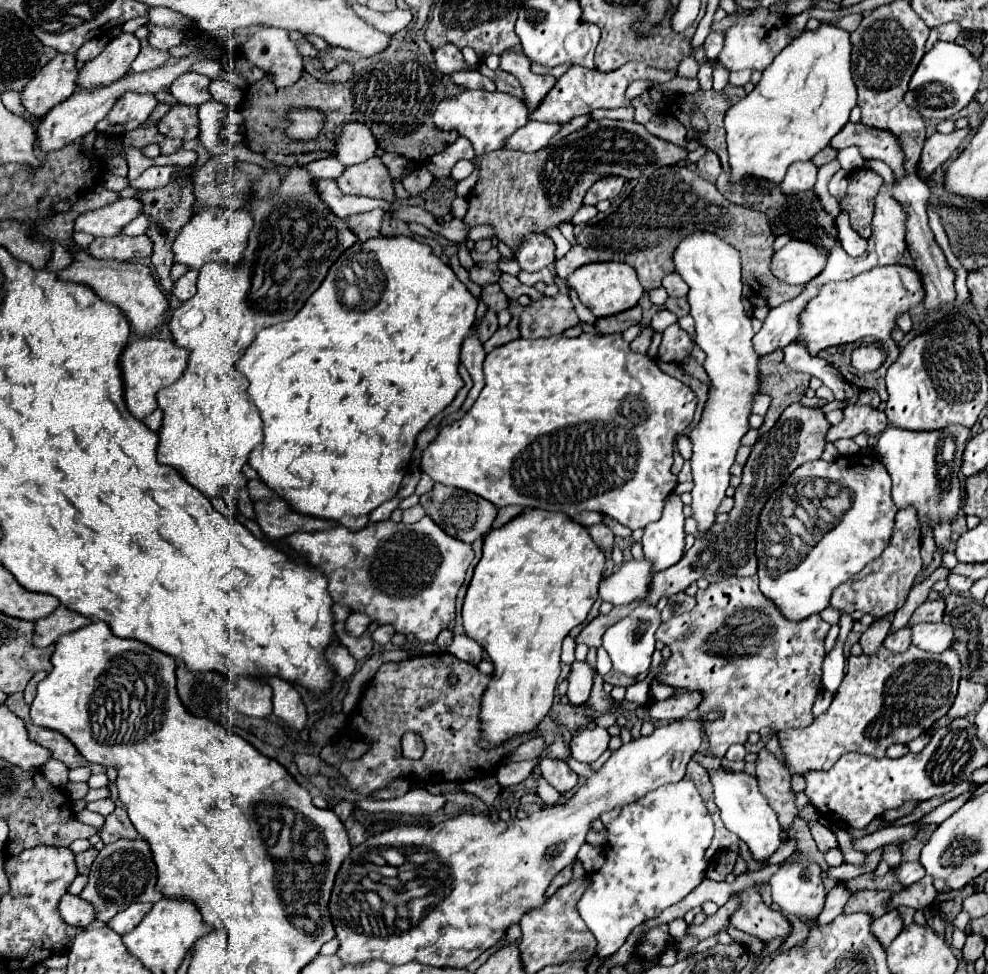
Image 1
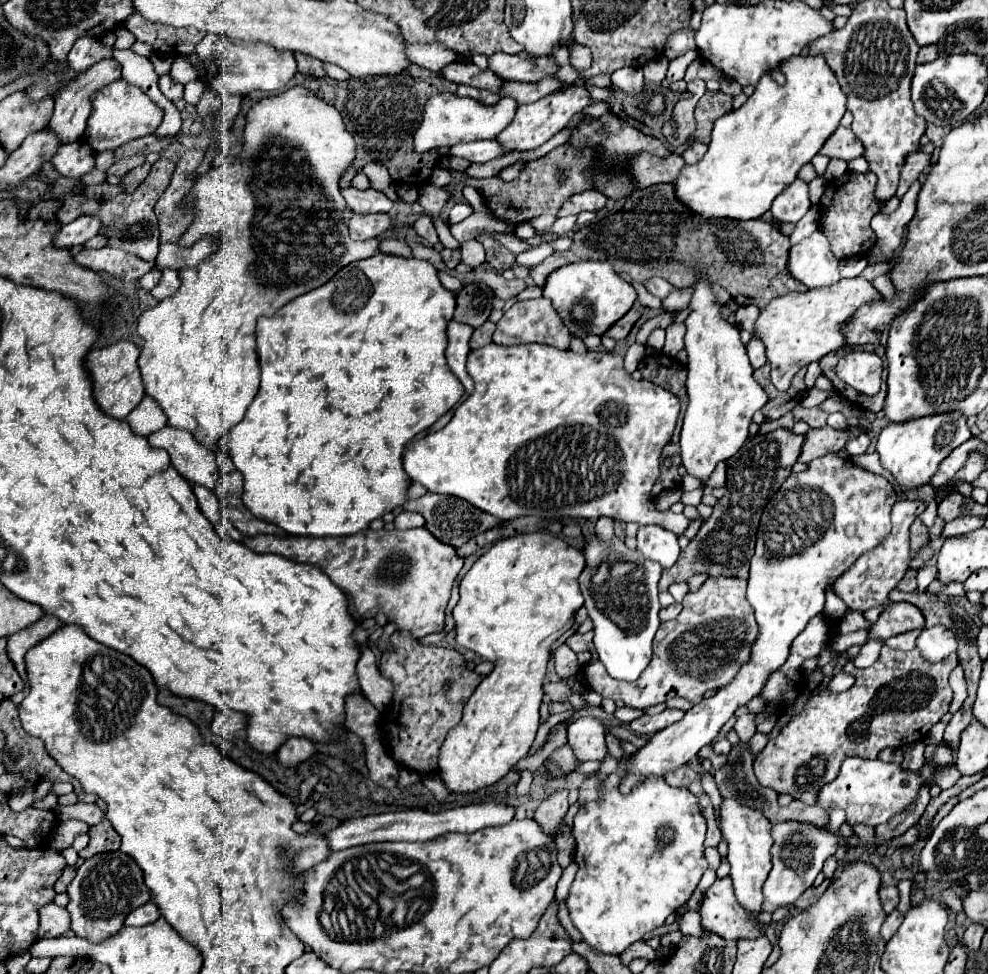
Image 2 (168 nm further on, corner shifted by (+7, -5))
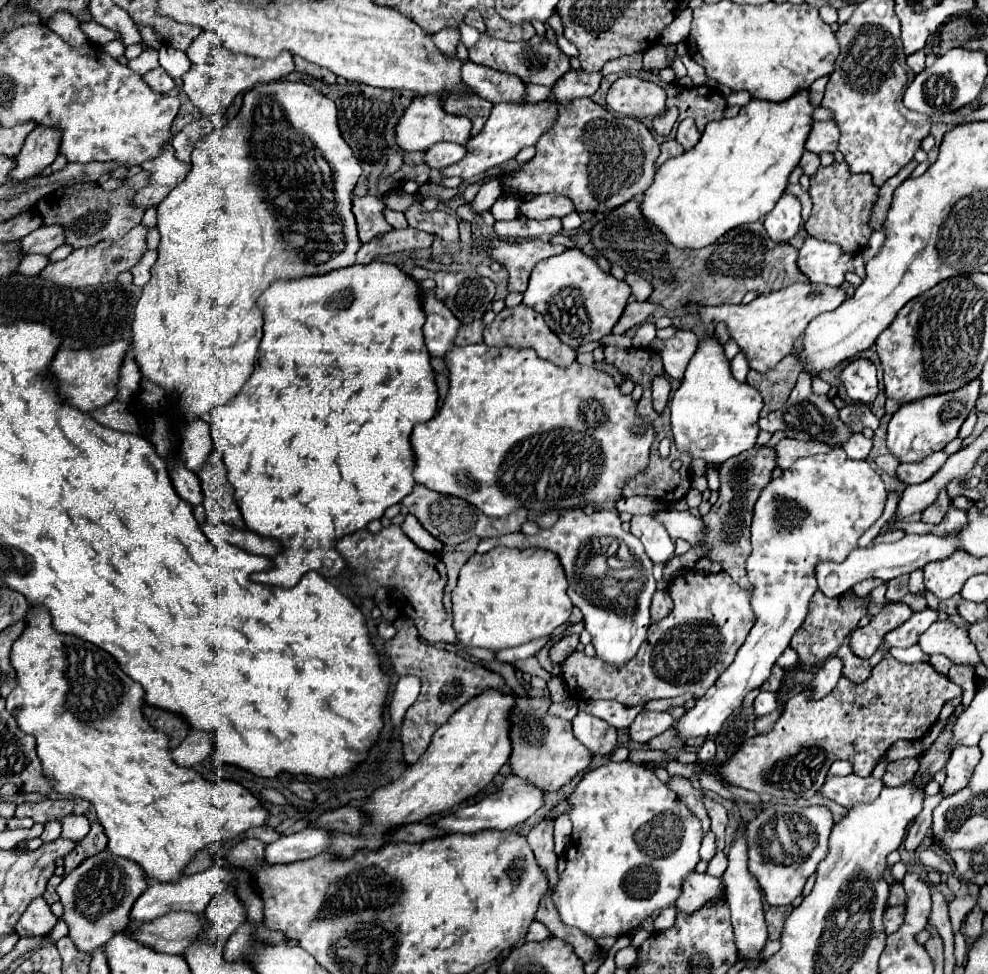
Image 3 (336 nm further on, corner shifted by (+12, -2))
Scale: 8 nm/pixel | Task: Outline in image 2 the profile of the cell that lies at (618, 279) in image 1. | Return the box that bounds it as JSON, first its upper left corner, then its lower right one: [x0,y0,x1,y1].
[543,263,637,337]

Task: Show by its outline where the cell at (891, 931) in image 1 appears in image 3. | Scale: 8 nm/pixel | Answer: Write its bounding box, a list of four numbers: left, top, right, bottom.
[884,906,906,934]

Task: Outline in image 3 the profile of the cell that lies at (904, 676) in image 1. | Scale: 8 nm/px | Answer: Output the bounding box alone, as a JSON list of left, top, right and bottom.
[704,654,962,800]

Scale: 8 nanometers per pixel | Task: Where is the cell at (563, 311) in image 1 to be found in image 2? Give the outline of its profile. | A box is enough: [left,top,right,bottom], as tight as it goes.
[493,297,571,349]

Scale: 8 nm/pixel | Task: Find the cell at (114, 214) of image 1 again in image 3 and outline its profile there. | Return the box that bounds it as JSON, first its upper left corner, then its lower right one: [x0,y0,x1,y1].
[18,226,64,254]

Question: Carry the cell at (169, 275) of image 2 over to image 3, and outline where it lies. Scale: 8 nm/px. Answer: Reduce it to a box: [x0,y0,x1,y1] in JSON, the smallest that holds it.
[132,248,156,286]

